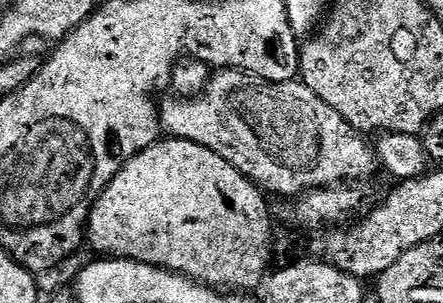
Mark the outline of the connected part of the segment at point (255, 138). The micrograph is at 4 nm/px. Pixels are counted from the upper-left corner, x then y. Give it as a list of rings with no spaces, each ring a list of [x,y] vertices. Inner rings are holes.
[[[224,69],[211,76],[205,92],[198,96],[170,96],[160,105],[163,130],[171,138],[200,143],[216,151],[216,155],[232,163],[232,167],[240,170],[267,194],[279,193],[282,197],[297,198],[307,191],[329,189],[332,185],[362,183],[358,181],[379,172],[380,162],[375,146],[371,142],[369,145],[366,142],[369,140],[359,130],[348,124],[332,107],[328,107],[328,103],[324,103],[324,99],[303,85],[301,80],[269,81],[256,73]]]

